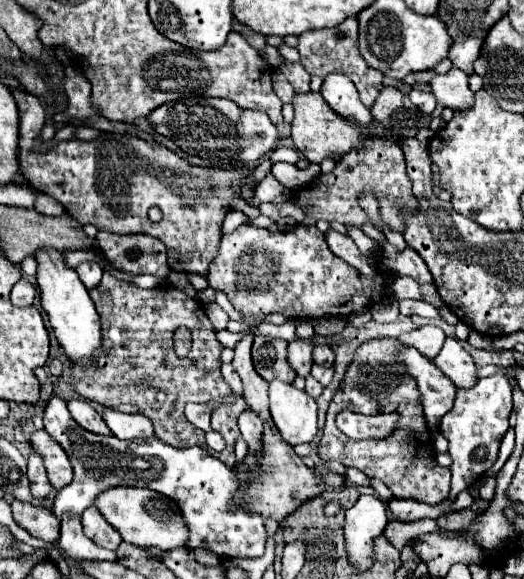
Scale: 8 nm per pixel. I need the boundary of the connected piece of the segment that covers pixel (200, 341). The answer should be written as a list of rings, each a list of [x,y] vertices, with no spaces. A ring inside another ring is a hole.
[[[109,272],[103,274],[99,286],[89,294],[101,316],[103,346],[89,372],[73,366],[75,390],[83,398],[95,400],[103,406],[133,404],[153,422],[157,438],[165,444],[173,448],[199,446],[209,450],[209,454],[217,456],[229,468],[235,466],[233,448],[239,438],[237,418],[243,410],[247,410],[247,404],[241,396],[229,390],[219,372],[219,354],[223,346],[217,342],[215,330],[201,304],[183,290],[171,286],[143,290],[131,282],[115,278]],[[179,326],[187,326],[193,334],[193,348],[183,360],[179,360],[173,350],[173,332]],[[187,402],[201,402],[213,408],[211,426],[227,444],[223,452],[213,452],[205,442],[205,432],[185,420],[183,408]]]

